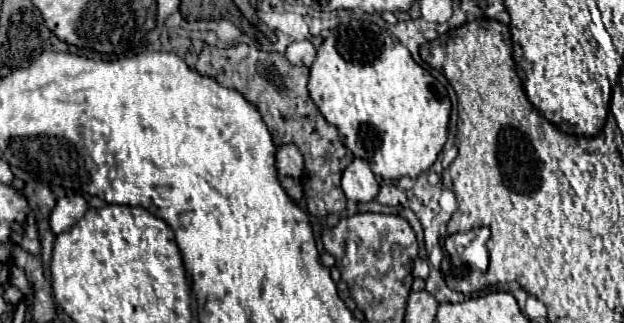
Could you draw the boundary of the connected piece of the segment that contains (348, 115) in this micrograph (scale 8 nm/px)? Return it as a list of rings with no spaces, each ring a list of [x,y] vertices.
[[[350,19],[330,31],[330,35],[318,47],[316,61],[310,67],[308,91],[318,111],[330,125],[338,129],[342,143],[356,157],[368,161],[378,179],[416,179],[432,167],[448,139],[452,103],[446,89],[412,59],[410,51],[400,41],[392,39],[392,35],[380,29],[376,23]]]

